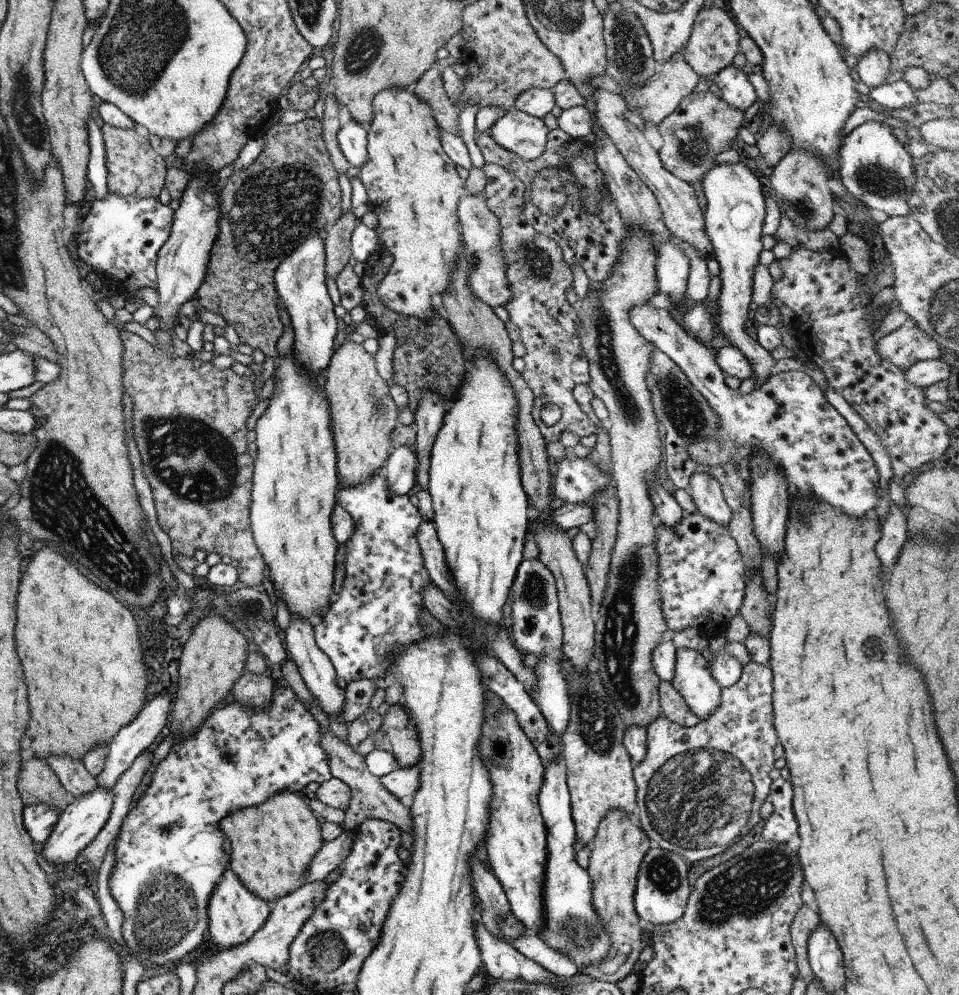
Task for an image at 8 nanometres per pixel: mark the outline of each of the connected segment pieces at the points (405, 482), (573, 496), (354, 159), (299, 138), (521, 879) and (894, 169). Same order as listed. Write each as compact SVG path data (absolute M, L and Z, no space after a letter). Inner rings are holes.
M415 445L396 447L384 464L388 488L397 495L410 495L417 488L417 454Z
M567 451L565 458L558 463L558 472L554 476L554 486L551 488L554 498L558 497L562 503L588 503L593 508L593 520L595 519L595 494L605 489L607 475L591 460L576 457L572 451Z
M354 119L348 120L342 128L337 132L337 139L340 150L348 159L348 162L356 168L362 168L363 164L368 160L367 157L367 132L368 124L364 126L362 123L356 122Z
M318 118L305 119L291 125L268 125L265 131L264 149L258 158L249 166L232 172L221 190L219 235L210 253L204 282L194 297L203 308L220 314L228 326L234 328L243 344L242 348L259 348L265 356L274 359L279 358L276 342L284 332L284 325L278 315L281 300L275 287L275 270L314 232L324 234L343 214L343 208L340 174L331 161Z
M506 704L484 719L478 750L484 760L484 766L488 768L492 785L490 822L488 822L490 828L488 828L488 840L486 840L490 871L507 894L512 914L530 933L536 933L539 936L544 926L543 882L548 856L546 827L539 807L539 792L544 782L546 764L522 730L515 712Z
M867 121L857 126L839 148L838 181L866 209L880 210L889 217L905 217L911 212L908 199L917 180L912 157L904 147L886 123Z

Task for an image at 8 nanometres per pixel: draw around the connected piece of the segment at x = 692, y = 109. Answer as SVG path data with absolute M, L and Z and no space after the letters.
M710 91L692 92L684 97L678 108L675 108L657 126L664 145L660 148L659 157L664 168L691 185L703 179L714 165L714 157L720 152L729 150L731 140L738 136L746 112L730 106L722 97L716 97Z

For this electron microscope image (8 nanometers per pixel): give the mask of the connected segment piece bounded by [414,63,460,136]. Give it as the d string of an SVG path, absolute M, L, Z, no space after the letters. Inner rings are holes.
M438 63L432 65L417 80L414 92L430 105L433 117L442 131L460 136L458 126L460 110L455 108L444 90L441 69Z

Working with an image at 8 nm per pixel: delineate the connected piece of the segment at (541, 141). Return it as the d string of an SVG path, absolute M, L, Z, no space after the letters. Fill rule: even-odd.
M516 108L506 111L490 128L492 138L501 147L527 161L544 152L549 131L543 119Z

